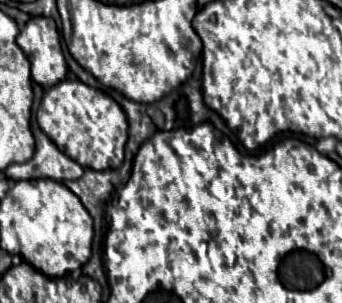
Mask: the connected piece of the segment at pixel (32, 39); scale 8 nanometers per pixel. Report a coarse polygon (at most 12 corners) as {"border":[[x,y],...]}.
{"border":[[31,17],[17,45],[41,87],[65,79],[53,19]]}

